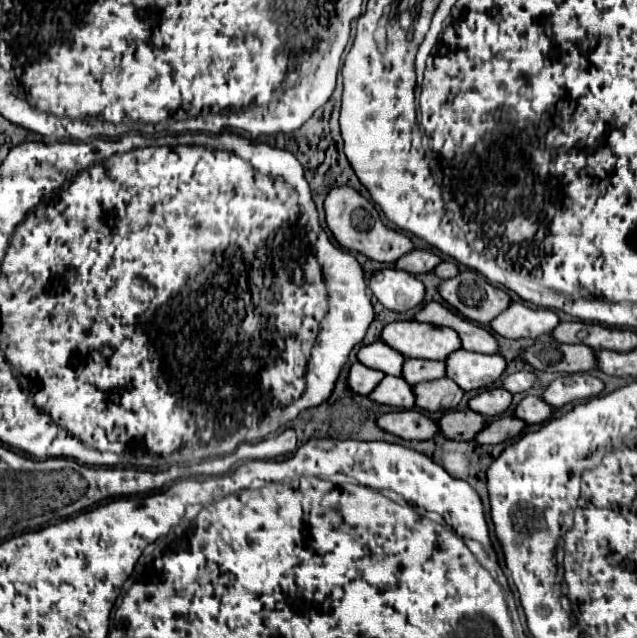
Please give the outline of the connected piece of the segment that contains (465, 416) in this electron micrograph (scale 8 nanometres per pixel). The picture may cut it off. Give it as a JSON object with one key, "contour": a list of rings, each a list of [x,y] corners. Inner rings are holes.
{"contour":[[[459,409],[449,411],[439,419],[441,435],[457,441],[471,441],[477,433],[481,433],[487,425],[487,419],[483,415],[477,415],[473,409]]]}

